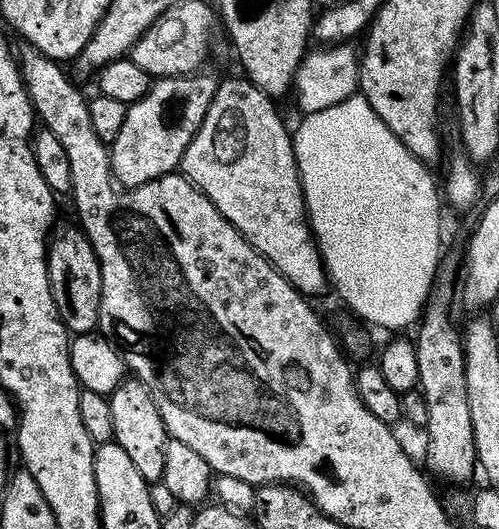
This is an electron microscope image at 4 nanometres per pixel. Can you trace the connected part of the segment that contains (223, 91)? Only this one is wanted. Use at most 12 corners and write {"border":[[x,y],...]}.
{"border":[[221,80],[178,169],[305,295],[329,284],[293,134]]}

